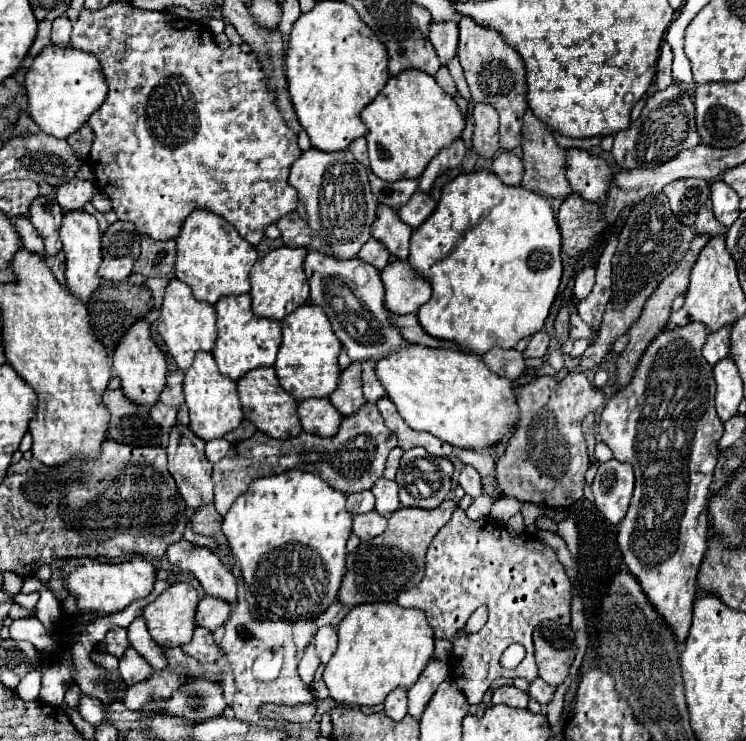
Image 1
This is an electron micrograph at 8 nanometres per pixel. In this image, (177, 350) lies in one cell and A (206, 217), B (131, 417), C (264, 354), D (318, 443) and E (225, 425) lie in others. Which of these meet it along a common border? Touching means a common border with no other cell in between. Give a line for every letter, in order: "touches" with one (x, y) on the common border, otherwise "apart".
A: touches (192, 292)
B: apart
C: touches (215, 326)
D: apart
E: touches (194, 356)

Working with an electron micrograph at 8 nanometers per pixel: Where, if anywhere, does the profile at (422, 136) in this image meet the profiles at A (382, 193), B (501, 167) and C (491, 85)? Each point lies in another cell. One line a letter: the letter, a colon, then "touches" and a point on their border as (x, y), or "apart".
A: touches (392, 181)
B: apart
C: apart

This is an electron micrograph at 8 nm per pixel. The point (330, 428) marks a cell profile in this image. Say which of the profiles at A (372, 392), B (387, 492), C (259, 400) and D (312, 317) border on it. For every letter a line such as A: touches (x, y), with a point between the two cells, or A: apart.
A: apart
B: apart
C: touches (298, 416)
D: touches (313, 397)

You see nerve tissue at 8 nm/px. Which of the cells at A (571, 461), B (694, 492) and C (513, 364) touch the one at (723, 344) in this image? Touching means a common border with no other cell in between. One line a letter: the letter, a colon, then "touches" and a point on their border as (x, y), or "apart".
A: apart
B: touches (702, 352)
C: apart

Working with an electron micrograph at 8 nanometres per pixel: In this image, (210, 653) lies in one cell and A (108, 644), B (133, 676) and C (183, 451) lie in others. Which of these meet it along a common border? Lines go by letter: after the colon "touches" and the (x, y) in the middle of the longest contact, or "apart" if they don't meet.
A: apart
B: apart
C: apart

